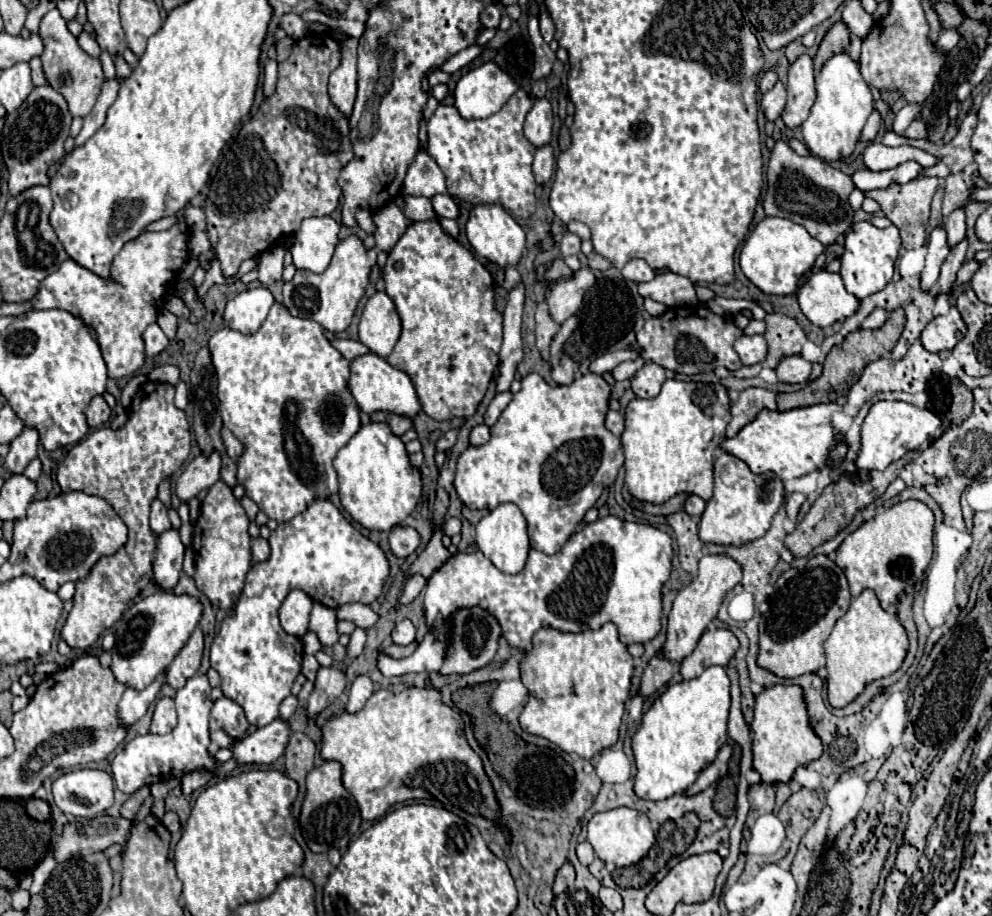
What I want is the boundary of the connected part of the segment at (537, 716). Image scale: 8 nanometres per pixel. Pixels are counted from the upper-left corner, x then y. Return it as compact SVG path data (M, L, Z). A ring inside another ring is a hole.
M606 623L596 631L560 633L556 629L540 629L534 635L534 649L526 653L522 661L522 683L530 691L530 703L520 717L524 731L546 737L566 753L576 753L584 759L592 759L606 747L618 741L618 729L624 715L624 701L630 695L630 679L634 675L632 655L618 639L614 623Z

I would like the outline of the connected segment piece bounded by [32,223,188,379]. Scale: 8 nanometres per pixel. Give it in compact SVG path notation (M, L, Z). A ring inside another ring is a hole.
M176 223L168 231L160 233L148 231L128 241L112 261L114 281L106 281L68 259L58 271L40 283L40 291L32 297L32 309L64 309L82 317L96 331L108 365L108 377L122 379L134 375L146 361L142 331L160 315L170 283L178 277L184 261L188 259L186 241L188 227L184 223Z

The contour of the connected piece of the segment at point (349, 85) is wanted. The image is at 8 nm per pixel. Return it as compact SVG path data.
M348 39L342 43L342 63L332 71L328 93L332 103L346 117L352 113L352 105L356 99L356 47L358 39Z

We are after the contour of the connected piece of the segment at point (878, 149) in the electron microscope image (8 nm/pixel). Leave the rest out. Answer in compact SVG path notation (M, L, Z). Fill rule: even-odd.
M872 143L864 149L864 163L870 171L884 171L898 167L904 161L918 161L922 167L932 167L938 159L926 151L914 149L910 145L900 145L900 147L886 147L882 143Z

